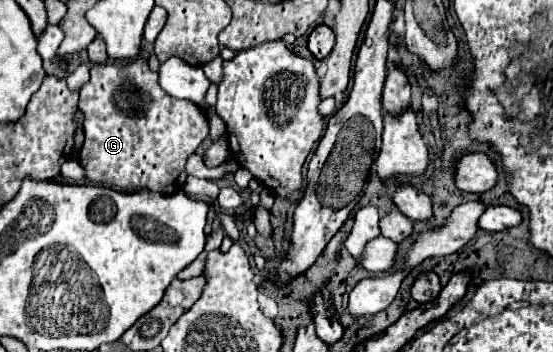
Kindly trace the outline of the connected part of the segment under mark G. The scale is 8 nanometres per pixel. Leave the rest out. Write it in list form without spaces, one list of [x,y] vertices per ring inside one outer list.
[[[137,56],[131,62],[109,62],[95,64],[91,78],[81,88],[79,110],[83,114],[85,142],[79,152],[79,164],[85,170],[85,178],[91,184],[109,186],[123,192],[153,190],[161,194],[175,194],[185,186],[185,162],[209,136],[205,114],[189,100],[177,100],[163,92],[157,82],[157,72],[151,72],[147,60]]]

